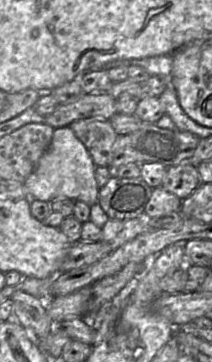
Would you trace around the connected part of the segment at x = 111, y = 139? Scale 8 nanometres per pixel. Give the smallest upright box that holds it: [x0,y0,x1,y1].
[69,119,118,166]

